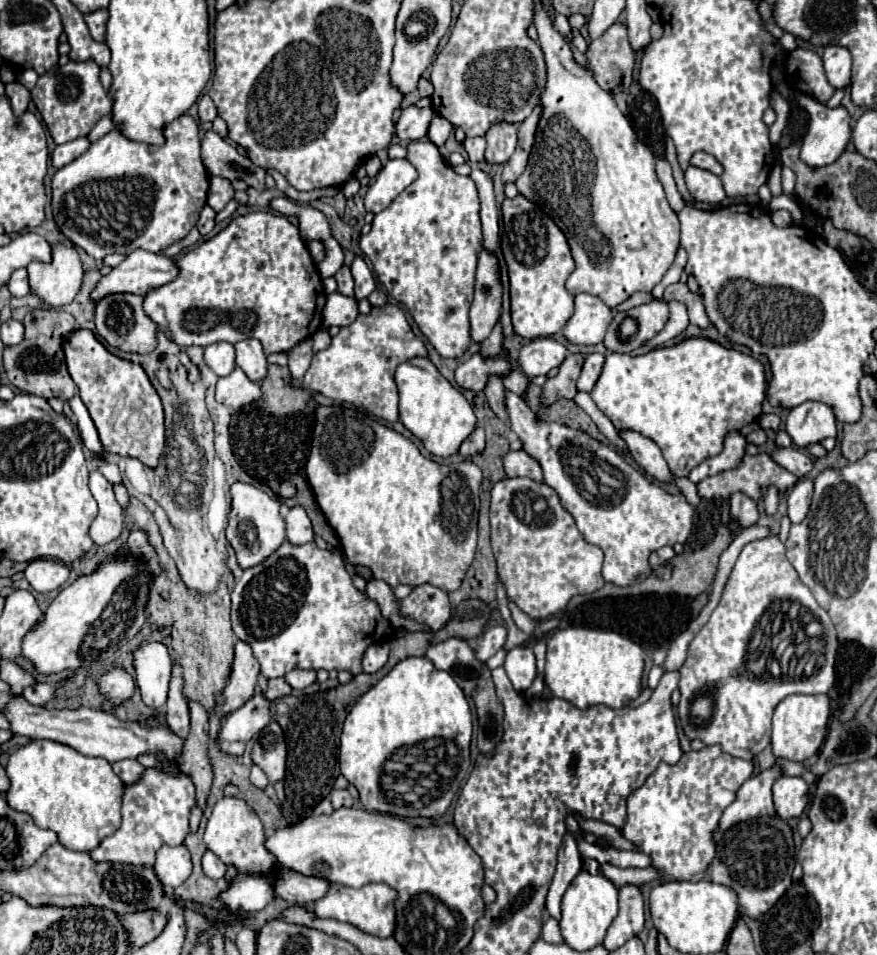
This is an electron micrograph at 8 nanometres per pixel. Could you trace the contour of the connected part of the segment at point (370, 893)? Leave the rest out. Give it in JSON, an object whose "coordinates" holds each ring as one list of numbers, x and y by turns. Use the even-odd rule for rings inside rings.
{"coordinates":[[330,882,328,892,320,900,314,900,314,914,320,918,334,918,338,922,348,922,360,928,362,932,378,938,390,938,396,926,394,890,388,884,376,884,376,882,366,884,362,888,350,888,344,884]]}

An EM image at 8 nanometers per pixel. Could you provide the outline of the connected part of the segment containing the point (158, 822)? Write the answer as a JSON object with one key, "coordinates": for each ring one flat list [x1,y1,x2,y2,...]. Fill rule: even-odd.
{"coordinates":[[148,768,142,774,138,784,130,784,124,790,124,804,122,804,122,826,102,844,90,852,96,862,124,862,124,864,140,864,152,866,154,854,160,846,178,846,182,844,184,836,188,834,188,818,190,808,194,806,194,784,186,774,168,776,154,768]]}

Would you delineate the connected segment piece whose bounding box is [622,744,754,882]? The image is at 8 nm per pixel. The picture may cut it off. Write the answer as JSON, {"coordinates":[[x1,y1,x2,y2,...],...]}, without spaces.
{"coordinates":[[716,744,704,746,698,752,696,750,684,752,680,762,674,766,660,764,656,768,656,772,644,782,644,786,634,790,628,796,628,818,622,828,622,836,626,840,630,840,640,852,644,852,652,858,652,868,658,870,660,882,704,880,708,866,714,858,714,838,710,844,710,834,714,836,724,808,736,800,738,788,752,776,752,770,754,770,752,760,734,758,734,756,722,752,722,748]]}

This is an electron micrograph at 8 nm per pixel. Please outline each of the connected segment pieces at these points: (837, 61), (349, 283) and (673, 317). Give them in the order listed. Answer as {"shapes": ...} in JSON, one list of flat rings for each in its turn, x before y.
{"shapes":[[[826,46,824,48,824,70,826,78,834,88,848,88,850,84,850,68,852,68,852,56,842,46]],[[342,266,336,274,336,284,338,284,338,292,344,294,344,296,354,296,354,280,352,280,352,274,350,274,350,268,348,266]],[[672,300,672,302,668,302,668,310,670,310,670,318,668,318,668,324,664,326,664,330,656,338,646,341,644,345,650,346,650,348,662,348,668,340,676,338,678,334,682,334,688,328,688,312,686,312,684,302]]]}

